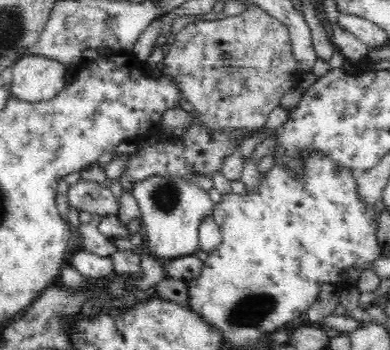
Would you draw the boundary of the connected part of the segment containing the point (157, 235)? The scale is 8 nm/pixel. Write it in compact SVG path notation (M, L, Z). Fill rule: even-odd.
M150 178L140 182L132 195L141 211L142 235L145 238L145 248L141 248L141 253L156 259L174 260L201 250L197 245L197 223L202 216L213 215L215 205L198 183L190 184L180 178Z

